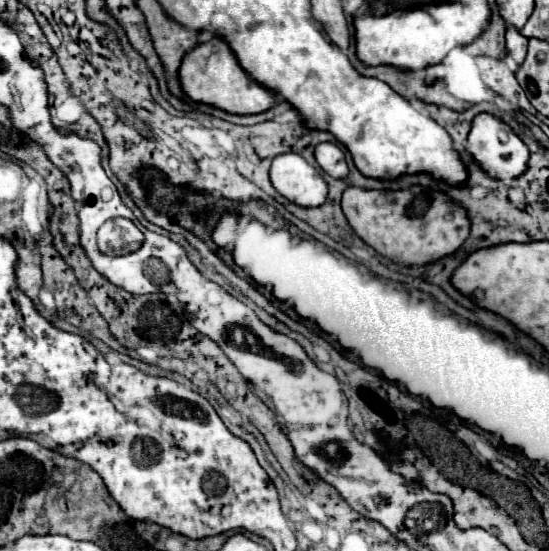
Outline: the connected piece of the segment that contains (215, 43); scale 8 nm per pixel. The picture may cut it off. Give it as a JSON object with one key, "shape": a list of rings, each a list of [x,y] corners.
{"shape":[[[219,36],[211,38],[205,44],[197,44],[189,54],[185,54],[185,62],[181,64],[179,76],[183,90],[191,100],[211,104],[233,114],[259,114],[277,104],[277,94],[253,80],[241,68],[231,46]]]}

